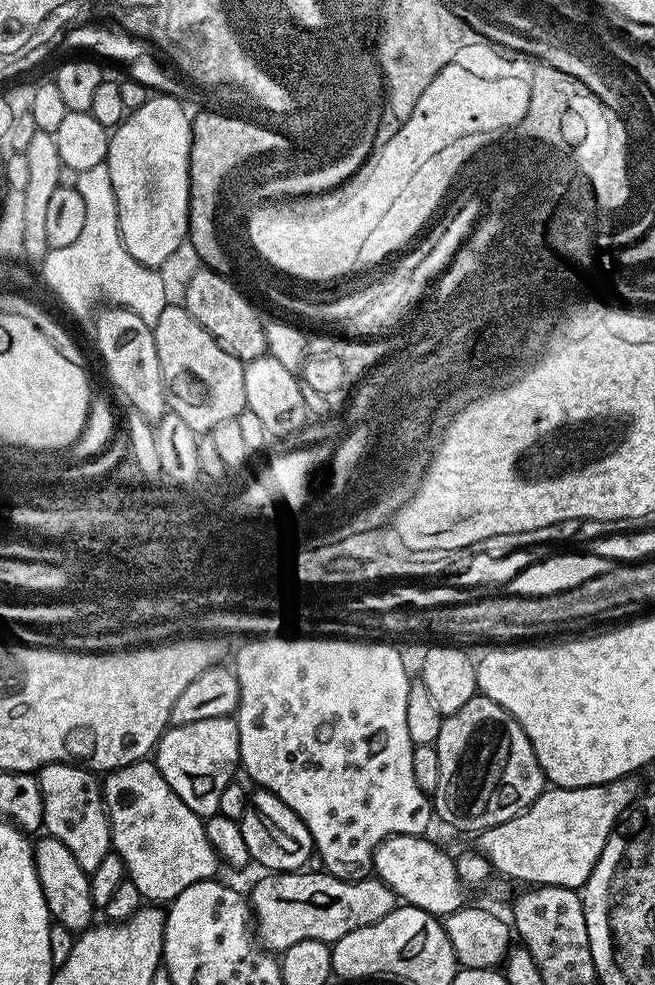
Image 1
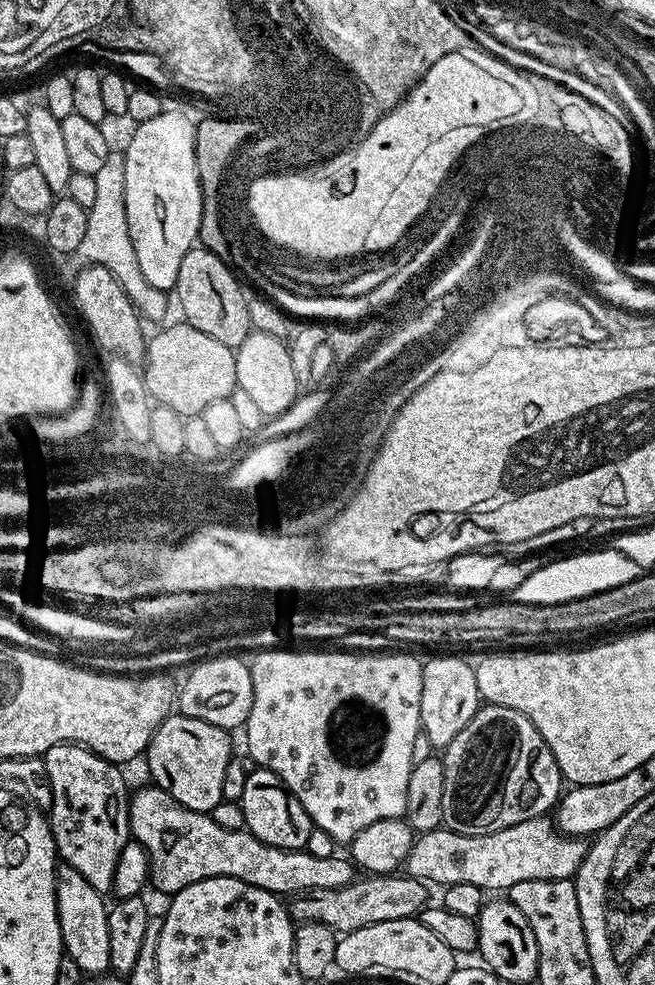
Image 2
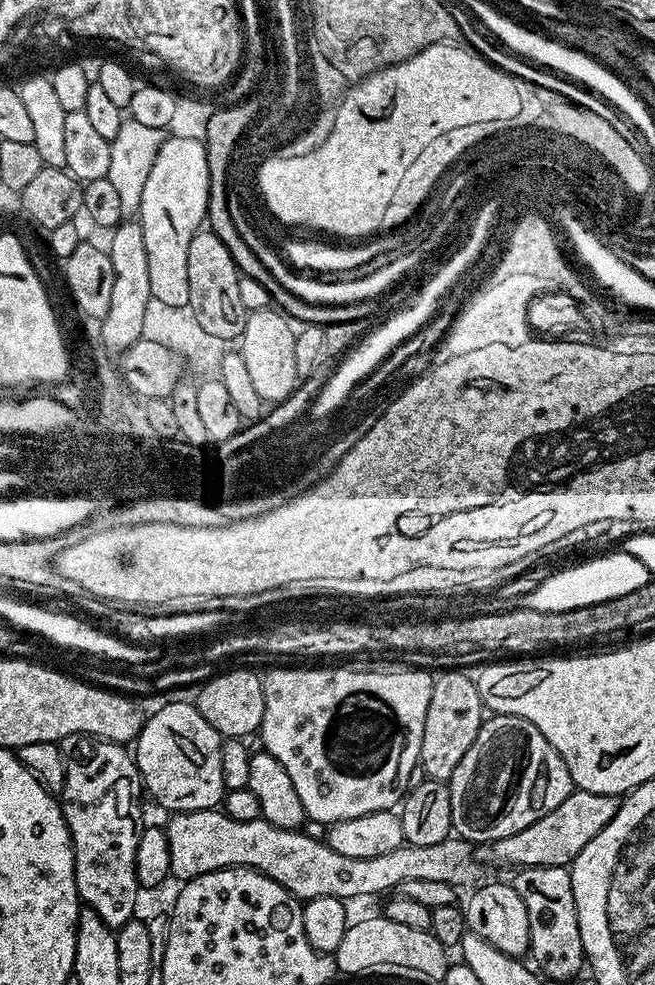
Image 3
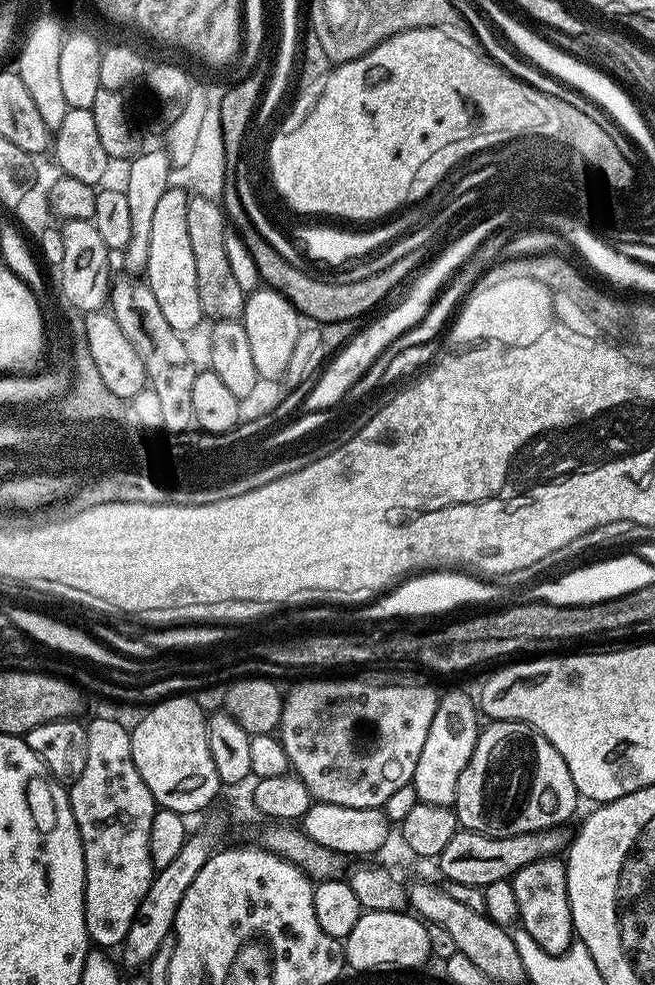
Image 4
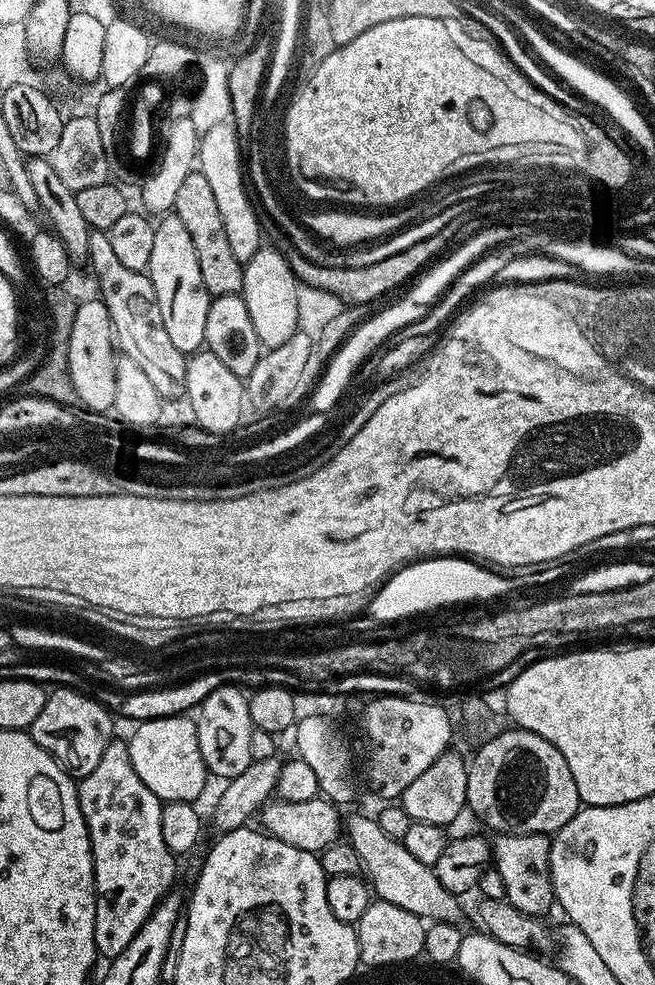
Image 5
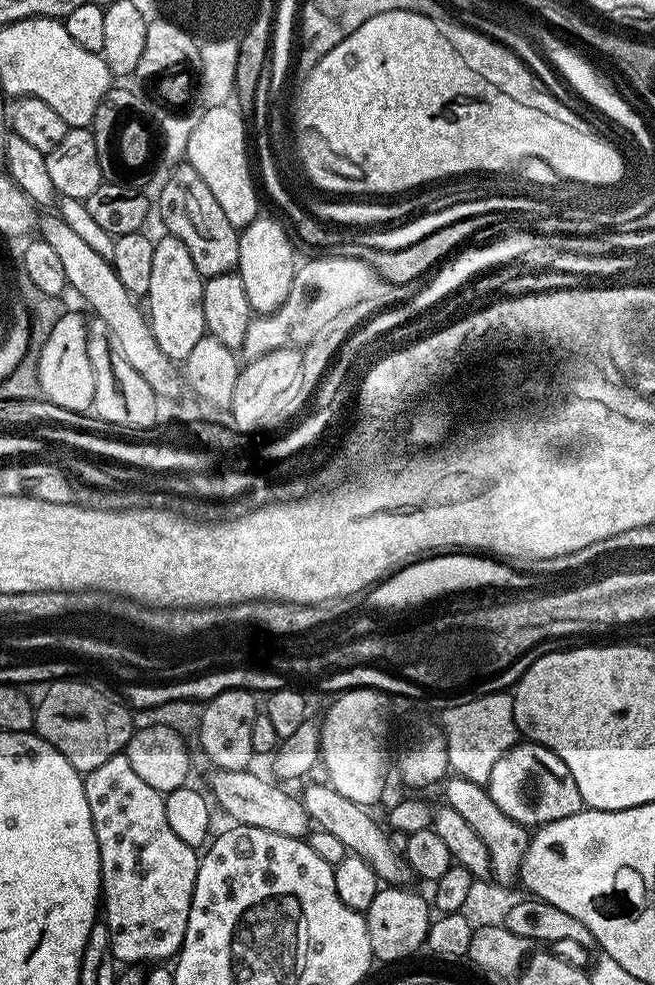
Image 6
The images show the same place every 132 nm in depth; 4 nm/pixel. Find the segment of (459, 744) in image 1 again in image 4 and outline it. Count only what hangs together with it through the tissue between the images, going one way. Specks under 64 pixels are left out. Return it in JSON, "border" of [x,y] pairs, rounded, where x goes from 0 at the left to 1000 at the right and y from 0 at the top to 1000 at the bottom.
{"border":[[[753,731],[734,738],[724,765],[718,765],[711,782],[705,782],[699,789],[693,823],[704,842],[754,851],[779,851],[866,838],[866,832],[879,824],[879,812],[882,805],[876,790],[870,790],[870,782],[864,774],[858,774],[858,765],[852,765],[852,761],[834,753],[826,743],[797,731]]]}

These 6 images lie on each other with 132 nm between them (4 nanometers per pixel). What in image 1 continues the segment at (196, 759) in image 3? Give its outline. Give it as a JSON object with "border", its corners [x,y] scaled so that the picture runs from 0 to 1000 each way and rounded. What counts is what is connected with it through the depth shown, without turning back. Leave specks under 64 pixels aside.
{"border":[[[354,727],[308,729],[308,733],[258,738],[235,760],[238,781],[253,790],[260,802],[308,830],[334,825],[333,810],[339,810],[339,802],[356,795],[359,788],[354,787],[363,784],[365,774],[366,746]]]}

